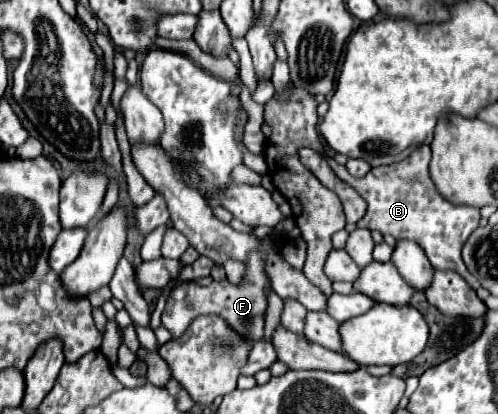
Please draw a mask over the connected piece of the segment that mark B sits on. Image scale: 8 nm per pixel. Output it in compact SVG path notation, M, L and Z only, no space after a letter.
M429 145L417 147L407 159L385 165L385 167L373 167L365 177L353 177L345 169L345 165L339 165L335 159L327 157L331 169L349 183L365 201L367 201L367 213L357 223L357 227L379 231L381 235L393 235L397 241L415 241L423 247L425 255L429 257L431 265L437 271L455 271L459 273L471 289L479 289L479 281L467 271L461 249L469 235L479 225L479 209L467 207L467 205L453 205L445 201L433 187L433 181L429 177L429 161L431 161L431 149Z

